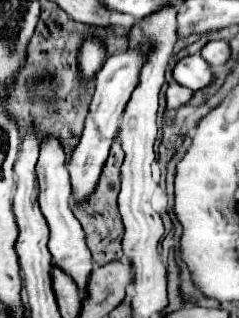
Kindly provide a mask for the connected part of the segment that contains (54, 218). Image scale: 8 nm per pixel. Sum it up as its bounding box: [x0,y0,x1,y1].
[37,135,91,291]

